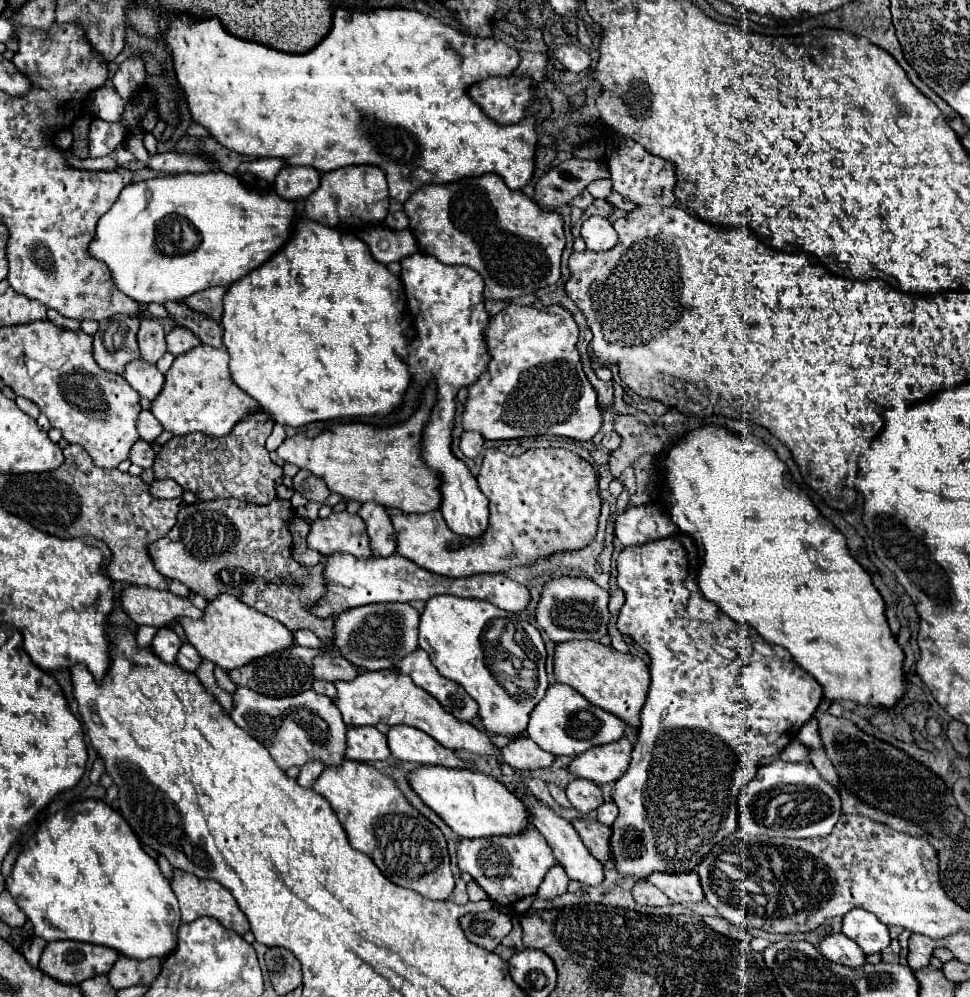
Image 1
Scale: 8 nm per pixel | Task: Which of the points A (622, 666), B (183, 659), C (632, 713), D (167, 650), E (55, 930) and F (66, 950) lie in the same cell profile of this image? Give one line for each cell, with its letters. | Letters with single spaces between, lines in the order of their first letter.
A C
B
D
E
F

